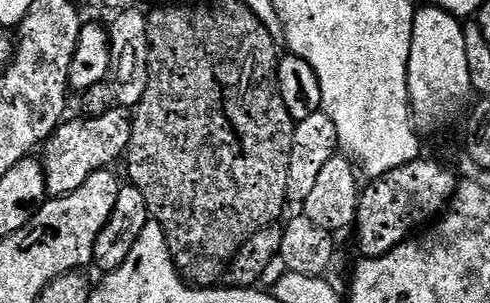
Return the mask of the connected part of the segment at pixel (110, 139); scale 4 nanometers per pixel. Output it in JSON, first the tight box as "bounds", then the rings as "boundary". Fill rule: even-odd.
{"bounds":[42,107,132,198],"boundary":[[[115,107],[100,113],[97,117],[80,117],[77,121],[65,120],[43,146],[42,160],[49,198],[65,197],[78,191],[90,175],[100,169],[108,169],[116,160],[128,152],[132,134],[132,113],[127,108]]]}

